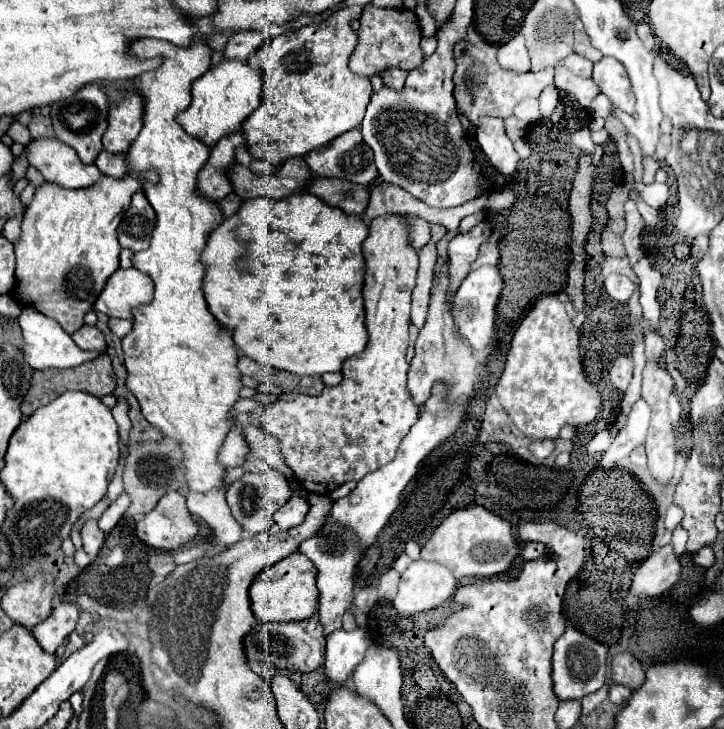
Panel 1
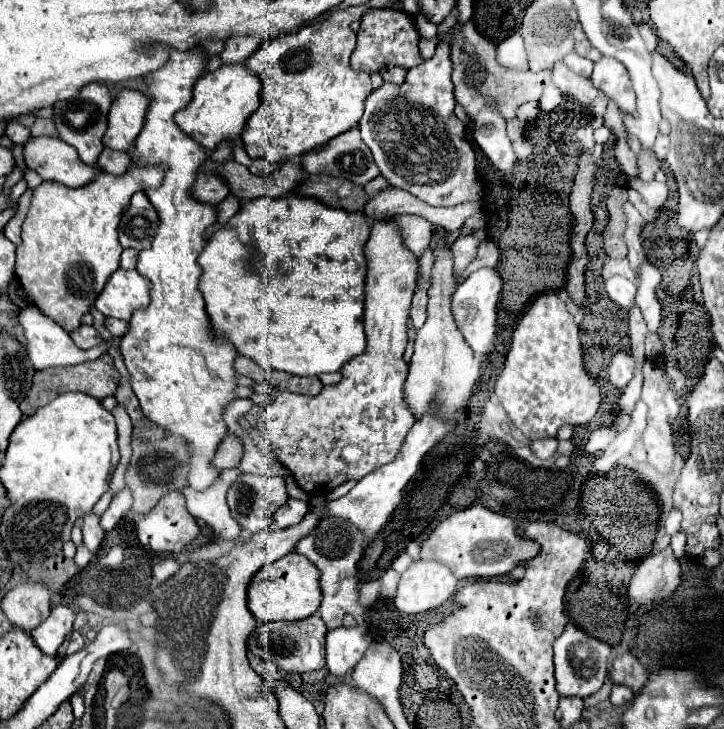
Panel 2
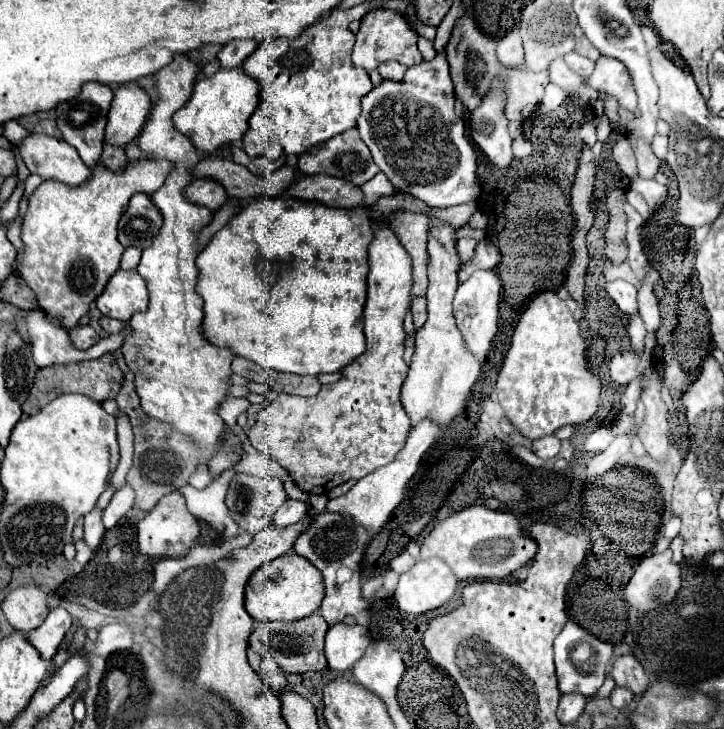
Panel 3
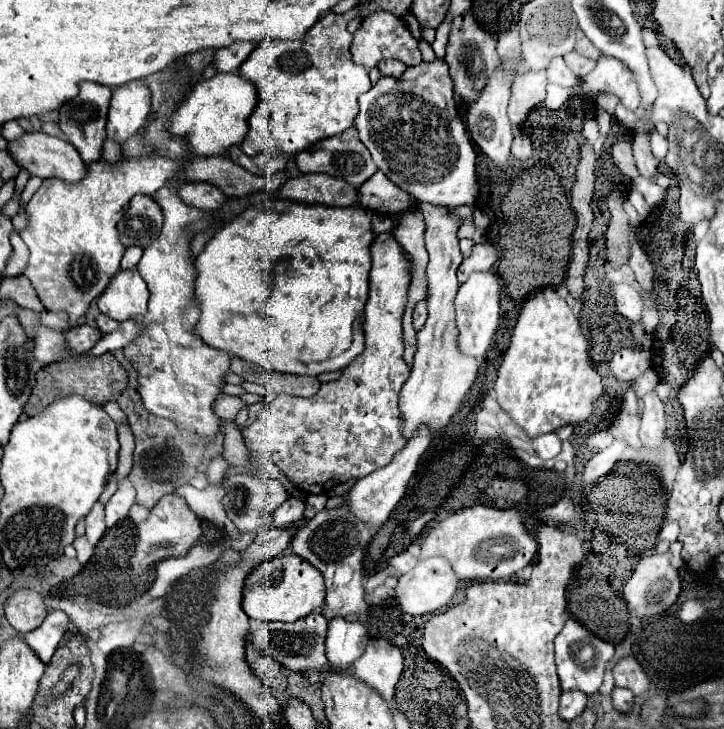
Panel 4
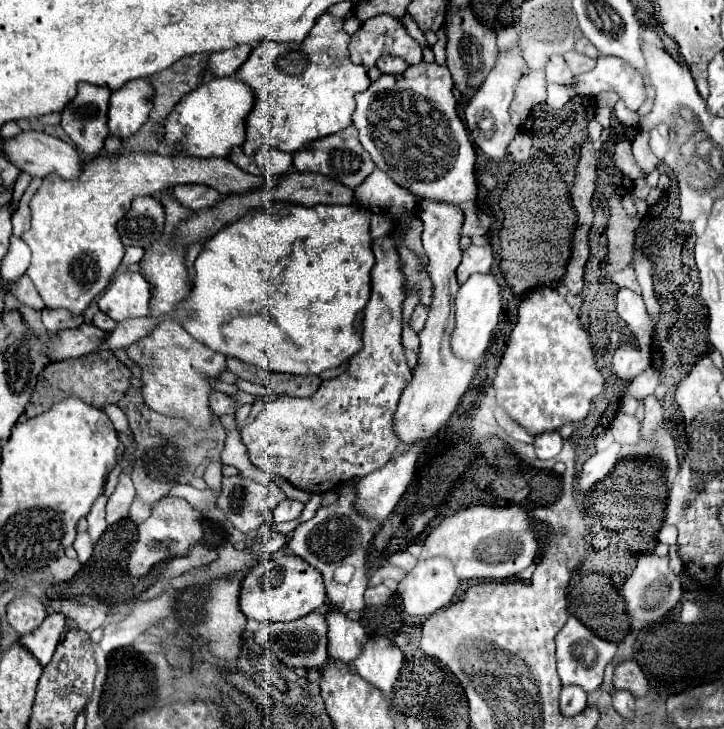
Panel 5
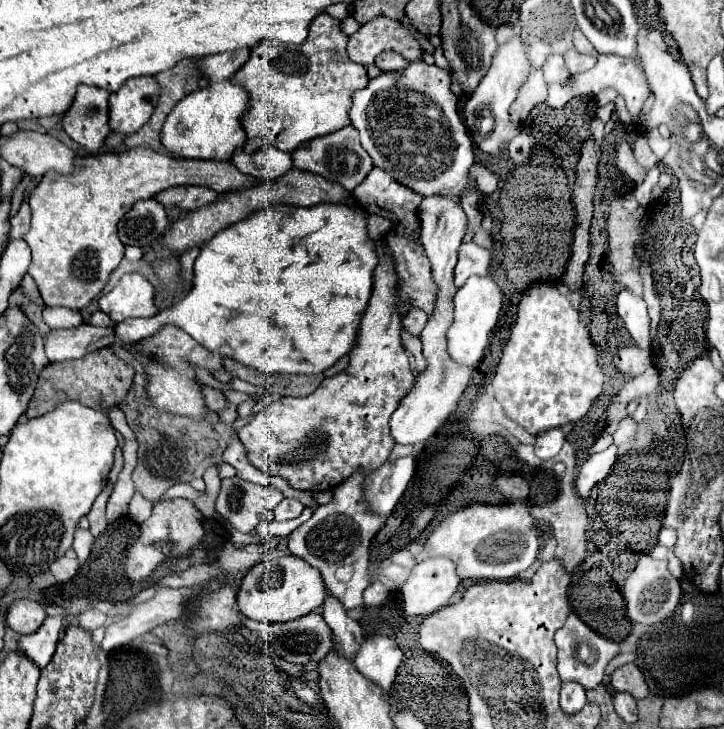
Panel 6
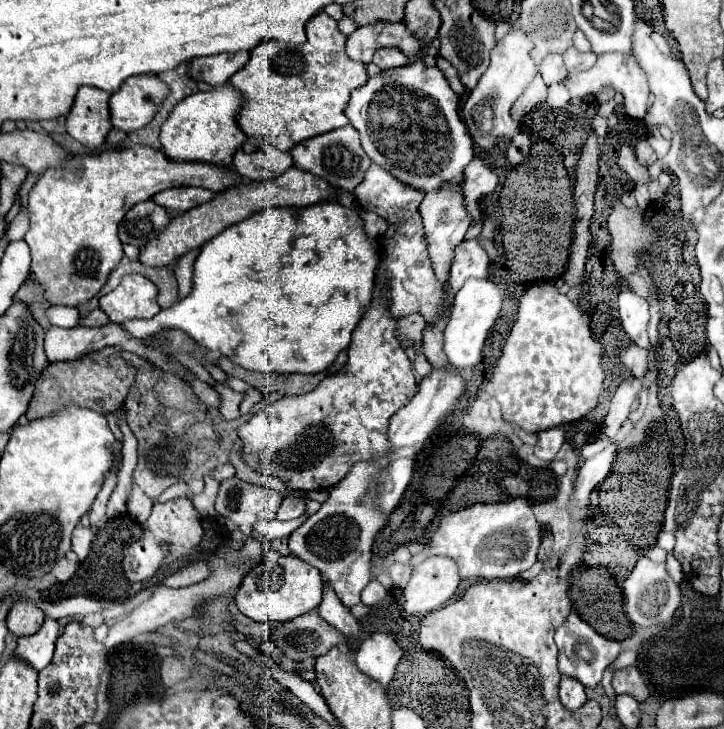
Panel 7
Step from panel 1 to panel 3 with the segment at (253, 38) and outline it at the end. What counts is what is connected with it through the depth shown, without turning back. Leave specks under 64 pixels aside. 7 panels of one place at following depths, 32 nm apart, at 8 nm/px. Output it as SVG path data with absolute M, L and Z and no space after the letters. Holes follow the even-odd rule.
M232 40L218 52L220 68L238 68L254 52L258 42L254 40Z

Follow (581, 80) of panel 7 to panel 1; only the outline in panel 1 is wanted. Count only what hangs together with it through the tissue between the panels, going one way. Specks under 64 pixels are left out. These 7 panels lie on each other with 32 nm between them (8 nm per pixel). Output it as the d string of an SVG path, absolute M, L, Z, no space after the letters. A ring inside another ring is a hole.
M602 58L594 64L594 74L592 80L596 82L596 86L600 88L600 92L604 92L610 102L628 112L634 114L634 94L632 94L632 86L630 86L630 78L626 74L626 68L616 60L616 58Z

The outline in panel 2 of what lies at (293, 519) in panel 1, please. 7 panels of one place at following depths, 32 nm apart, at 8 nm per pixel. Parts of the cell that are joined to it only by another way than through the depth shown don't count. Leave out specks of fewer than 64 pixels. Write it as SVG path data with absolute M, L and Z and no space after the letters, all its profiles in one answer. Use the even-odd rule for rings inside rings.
M288 498L286 504L274 514L274 522L278 528L288 528L292 524L298 524L308 512L308 504L302 502L302 500L294 500L294 498Z

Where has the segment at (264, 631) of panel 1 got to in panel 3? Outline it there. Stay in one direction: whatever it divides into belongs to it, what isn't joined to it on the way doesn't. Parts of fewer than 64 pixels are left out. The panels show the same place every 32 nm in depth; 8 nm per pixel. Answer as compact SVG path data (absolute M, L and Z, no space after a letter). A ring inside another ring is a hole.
M318 612L296 622L262 622L250 634L250 648L266 658L272 658L286 672L316 672L328 666L324 656L326 630L326 620Z

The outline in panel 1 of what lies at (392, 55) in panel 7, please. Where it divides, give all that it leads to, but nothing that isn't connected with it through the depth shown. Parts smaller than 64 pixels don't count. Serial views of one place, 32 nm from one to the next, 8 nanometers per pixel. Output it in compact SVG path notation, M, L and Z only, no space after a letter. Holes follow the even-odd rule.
M388 68L380 76L382 76L382 80L384 80L386 86L392 86L396 90L404 88L404 80L406 80L406 72L404 70L400 70L400 68Z

